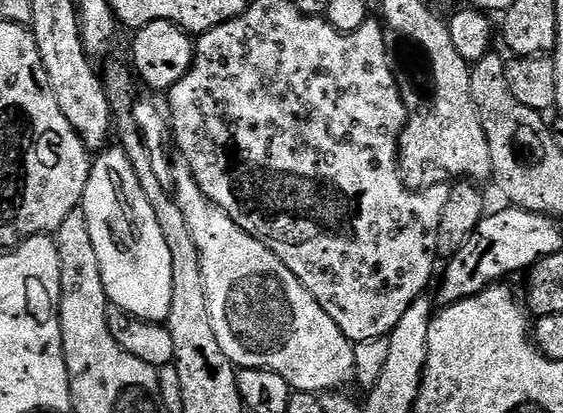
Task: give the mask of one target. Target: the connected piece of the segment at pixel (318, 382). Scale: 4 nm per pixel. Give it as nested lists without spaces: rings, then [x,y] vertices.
[[[177,151],[171,153],[170,165],[174,168],[172,192],[180,211],[184,211],[184,219],[188,222],[188,231],[192,231],[192,239],[196,242],[196,251],[200,251],[200,263],[204,271],[204,291],[208,291],[208,315],[212,315],[212,331],[216,331],[216,343],[220,343],[220,347],[224,347],[224,355],[228,355],[230,362],[238,369],[276,371],[276,375],[280,375],[280,379],[284,379],[290,384],[291,390],[300,393],[321,395],[327,391],[345,390],[347,388],[345,385],[353,386],[355,384],[354,372],[356,371],[355,356],[353,355],[355,342],[350,341],[344,335],[344,331],[340,331],[340,327],[336,327],[336,323],[332,323],[332,315],[328,315],[328,311],[324,311],[324,307],[320,307],[320,303],[316,303],[316,299],[312,299],[308,287],[304,287],[304,283],[300,283],[300,279],[296,279],[296,275],[292,275],[292,271],[288,271],[288,267],[284,267],[284,263],[280,263],[280,259],[276,259],[276,255],[272,255],[272,251],[268,251],[268,247],[264,247],[264,243],[260,243],[255,237],[248,235],[248,231],[244,231],[236,223],[232,223],[229,215],[220,211],[220,207],[216,207],[207,199],[204,191],[200,191],[200,183],[196,183],[192,171],[188,167],[188,159],[184,159],[184,155]]]

